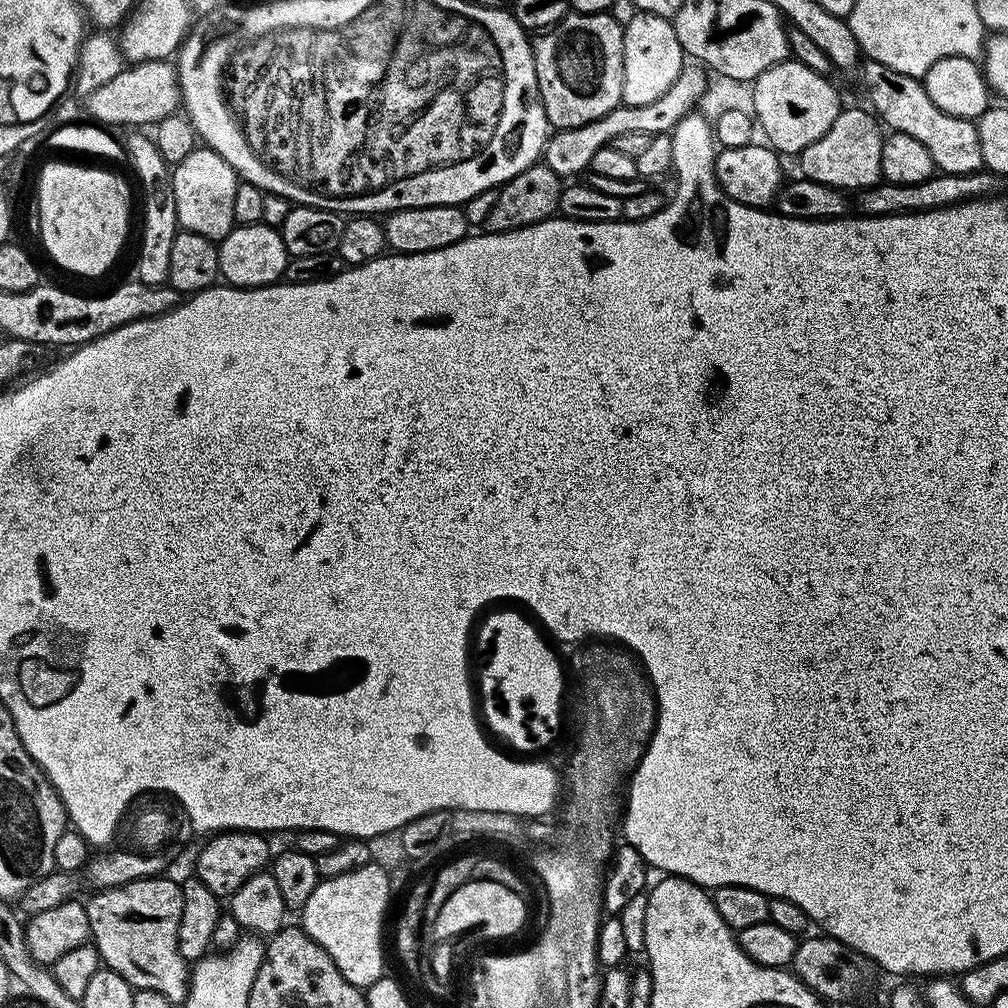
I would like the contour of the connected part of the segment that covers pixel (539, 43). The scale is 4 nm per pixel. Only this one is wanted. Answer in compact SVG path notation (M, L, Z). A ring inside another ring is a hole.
M569 14L551 30L544 30L532 44L534 62L542 62L546 78L554 88L540 88L540 101L553 129L577 128L594 122L621 107L624 94L624 26L610 14Z

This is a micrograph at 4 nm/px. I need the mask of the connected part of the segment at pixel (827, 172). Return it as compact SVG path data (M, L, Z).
M845 107L840 117L830 126L830 130L826 130L822 138L818 138L799 153L798 157L807 179L841 190L849 190L848 188L863 190L881 183L885 133L880 132L881 125L877 117L871 111L868 112L863 112L860 108Z

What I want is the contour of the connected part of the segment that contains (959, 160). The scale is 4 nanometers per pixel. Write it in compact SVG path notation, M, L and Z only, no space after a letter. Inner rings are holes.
M868 60L865 65L864 84L868 87L869 98L872 99L871 107L885 125L889 124L892 132L910 134L910 138L918 138L918 142L922 142L922 146L930 150L933 165L941 173L970 175L979 173L984 168L982 142L978 138L978 130L973 121L938 110L938 106L930 102L930 94L926 94L923 83L917 77L893 73L877 60Z

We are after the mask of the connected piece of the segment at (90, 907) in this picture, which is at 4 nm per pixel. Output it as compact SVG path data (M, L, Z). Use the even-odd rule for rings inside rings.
M163 875L149 876L146 880L102 888L92 894L96 896L86 900L90 940L96 945L103 967L126 978L126 982L132 985L133 989L158 990L158 994L166 994L170 1002L180 1006L188 997L190 979L189 961L184 960L178 950L178 922L182 922L182 890L177 881L164 879Z

